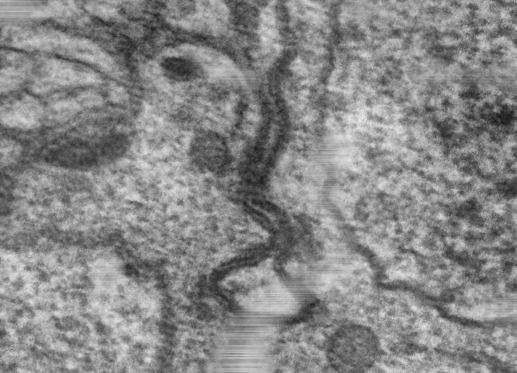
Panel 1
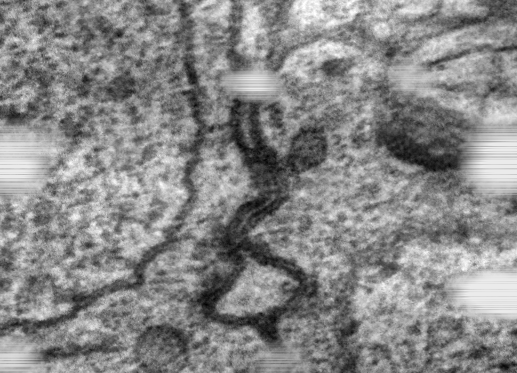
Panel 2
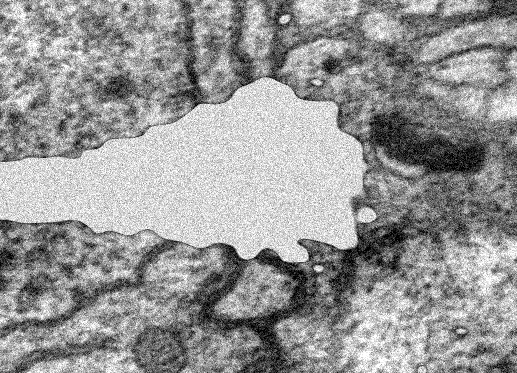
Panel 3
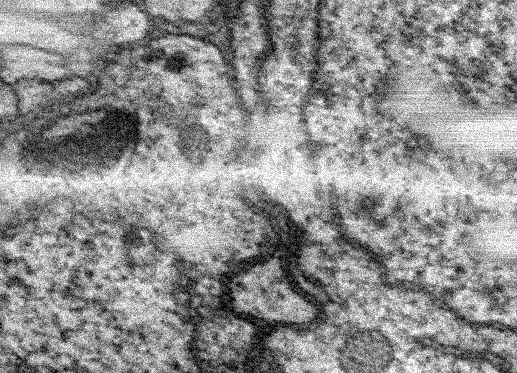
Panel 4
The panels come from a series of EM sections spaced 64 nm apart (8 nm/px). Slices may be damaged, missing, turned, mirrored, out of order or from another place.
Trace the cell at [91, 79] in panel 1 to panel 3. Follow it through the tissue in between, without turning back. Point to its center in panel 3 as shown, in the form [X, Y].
[482, 67]

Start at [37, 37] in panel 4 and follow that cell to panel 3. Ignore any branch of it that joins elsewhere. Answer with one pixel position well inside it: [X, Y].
[505, 32]

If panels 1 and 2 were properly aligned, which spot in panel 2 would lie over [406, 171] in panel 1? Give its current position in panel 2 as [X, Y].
[110, 171]

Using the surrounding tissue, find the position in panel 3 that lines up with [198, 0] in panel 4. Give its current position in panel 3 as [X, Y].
[309, 1]

